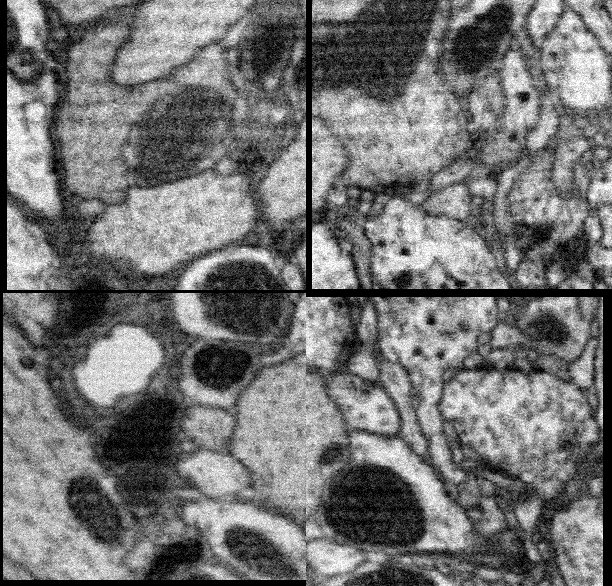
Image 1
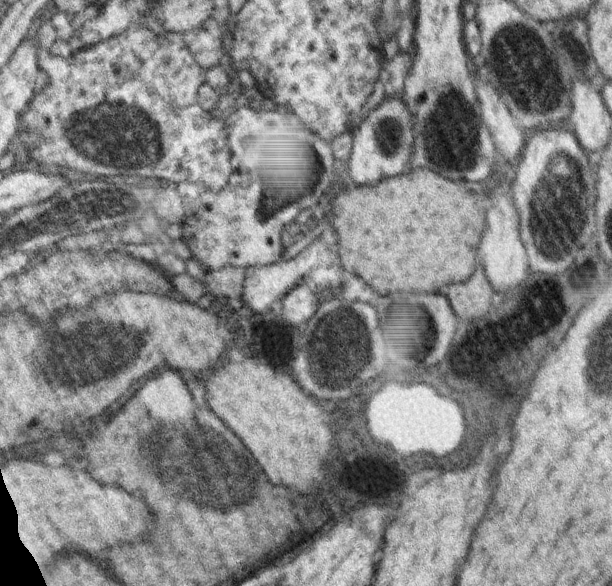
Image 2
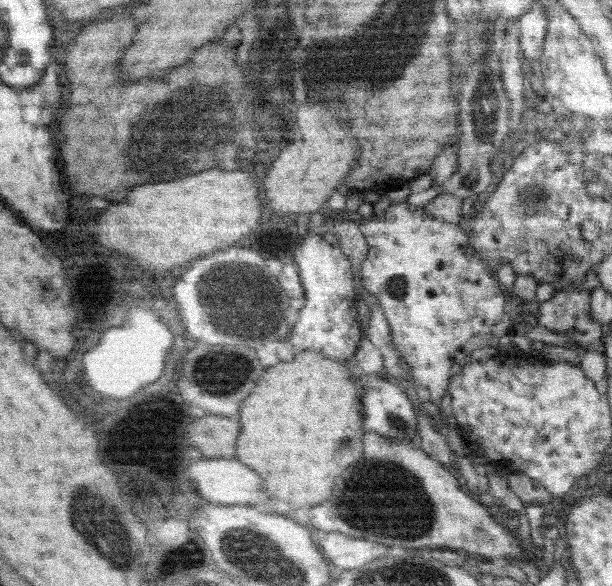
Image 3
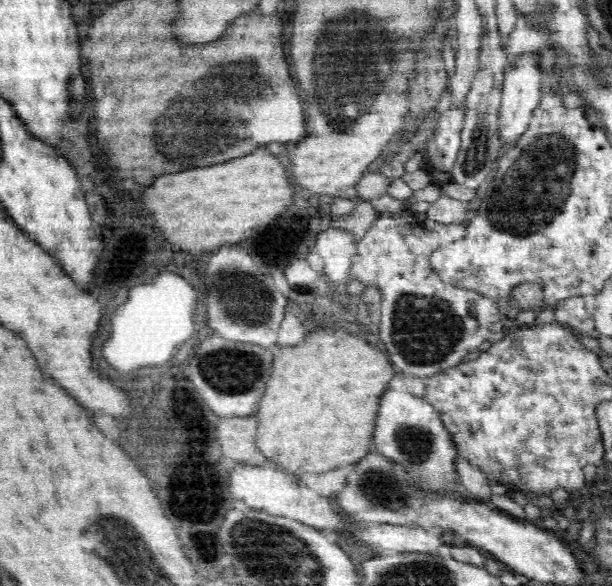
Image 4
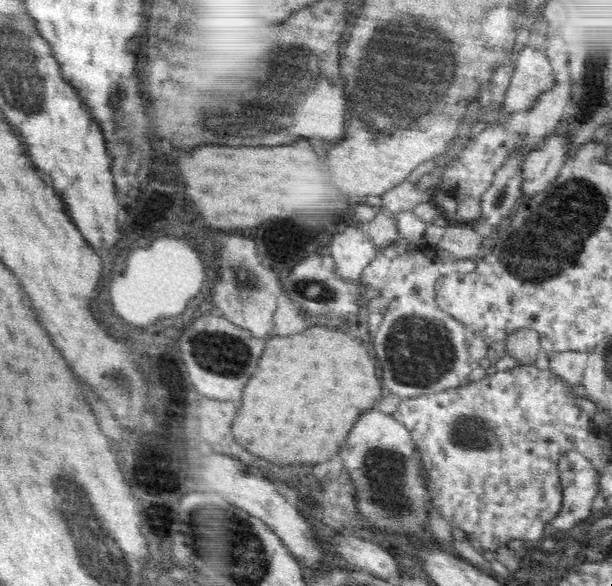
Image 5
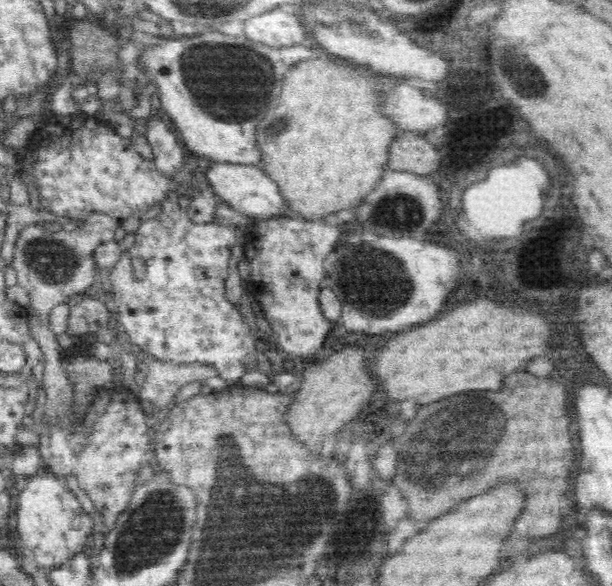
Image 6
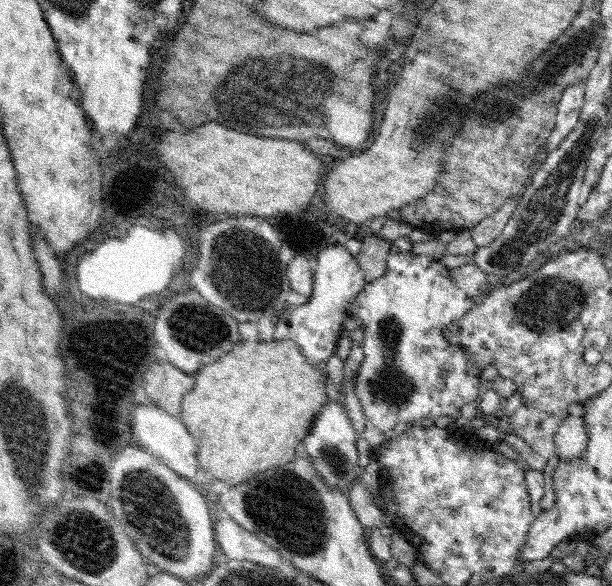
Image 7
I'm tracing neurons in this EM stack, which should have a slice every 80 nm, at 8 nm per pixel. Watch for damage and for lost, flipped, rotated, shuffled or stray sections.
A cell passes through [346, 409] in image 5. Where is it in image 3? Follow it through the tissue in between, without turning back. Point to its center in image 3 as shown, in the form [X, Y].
[303, 426]

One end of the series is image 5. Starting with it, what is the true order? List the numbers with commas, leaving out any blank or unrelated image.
5, 4, 2, 7, 3, 1, 6

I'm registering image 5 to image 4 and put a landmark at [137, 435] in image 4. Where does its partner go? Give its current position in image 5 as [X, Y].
[111, 396]

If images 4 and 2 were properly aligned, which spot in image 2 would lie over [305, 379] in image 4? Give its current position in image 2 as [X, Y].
[383, 256]

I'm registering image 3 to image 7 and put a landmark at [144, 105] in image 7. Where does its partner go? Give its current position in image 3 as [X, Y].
[78, 195]

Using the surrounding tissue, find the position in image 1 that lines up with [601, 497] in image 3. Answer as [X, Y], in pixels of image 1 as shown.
[591, 500]

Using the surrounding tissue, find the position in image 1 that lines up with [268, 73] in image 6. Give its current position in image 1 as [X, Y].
[331, 517]

